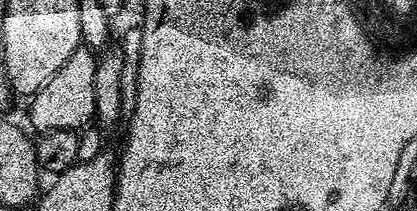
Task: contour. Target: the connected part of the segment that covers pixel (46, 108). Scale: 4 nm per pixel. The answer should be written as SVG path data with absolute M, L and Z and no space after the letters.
M79 47L47 79L44 87L38 93L32 94L29 105L29 121L37 128L38 134L47 131L63 131L71 129L80 131L90 124L96 118L97 108L95 107L95 71L97 70L98 54L88 47Z

